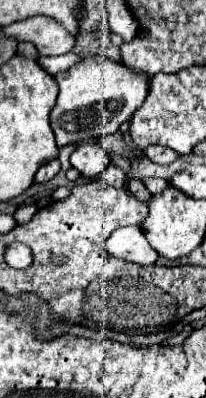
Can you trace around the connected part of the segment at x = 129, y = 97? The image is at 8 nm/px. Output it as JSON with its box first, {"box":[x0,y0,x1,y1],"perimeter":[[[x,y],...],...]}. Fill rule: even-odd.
{"box":[50,55,150,147],"perimeter":[[[96,55],[82,59],[66,73],[58,73],[54,79],[60,87],[60,95],[50,113],[50,121],[58,147],[64,147],[116,133],[120,125],[132,117],[132,111],[136,111],[136,107],[140,107],[148,97],[150,75],[132,71],[120,61]]]}

